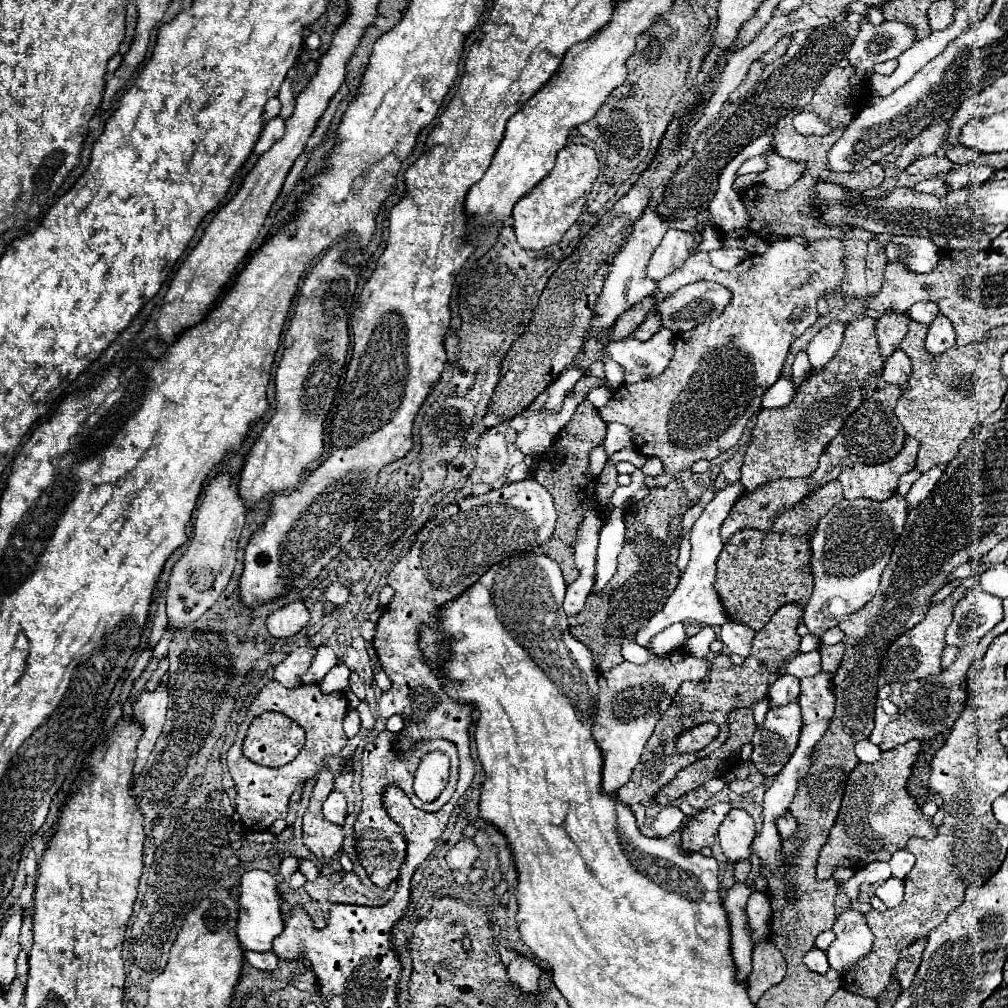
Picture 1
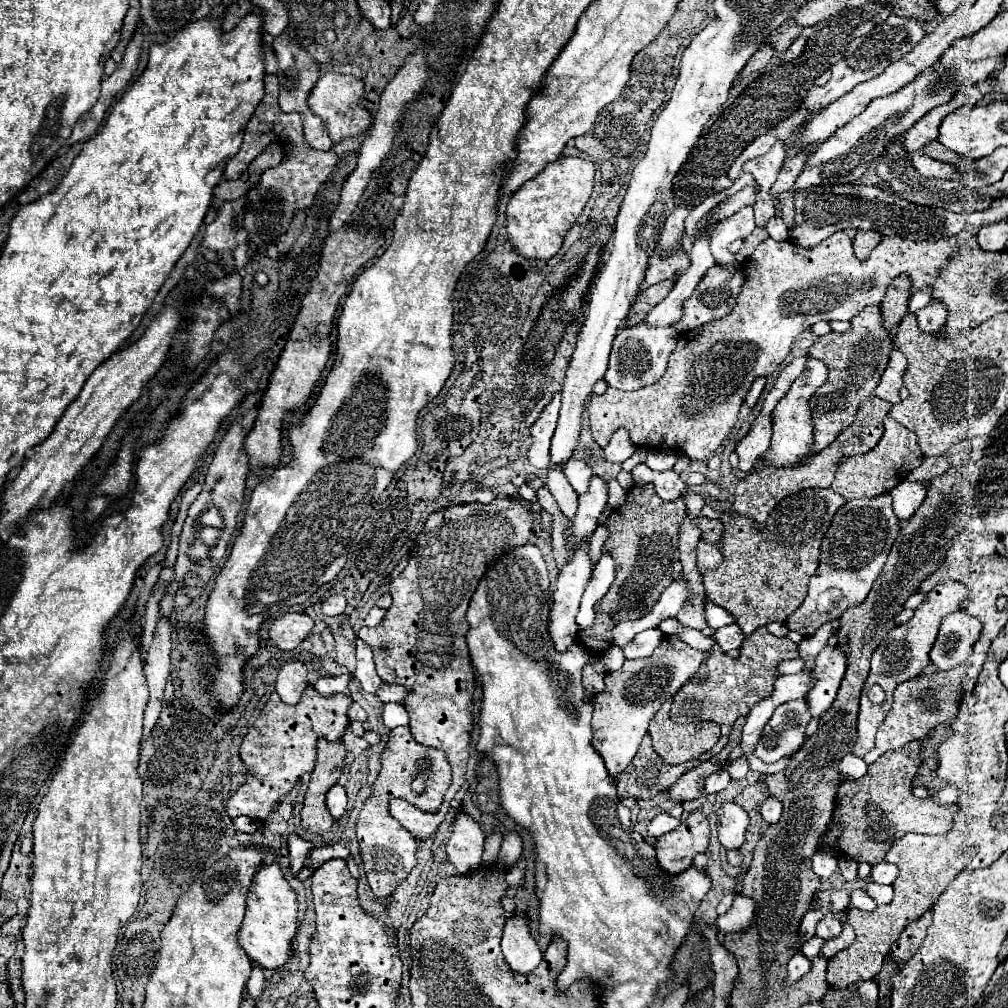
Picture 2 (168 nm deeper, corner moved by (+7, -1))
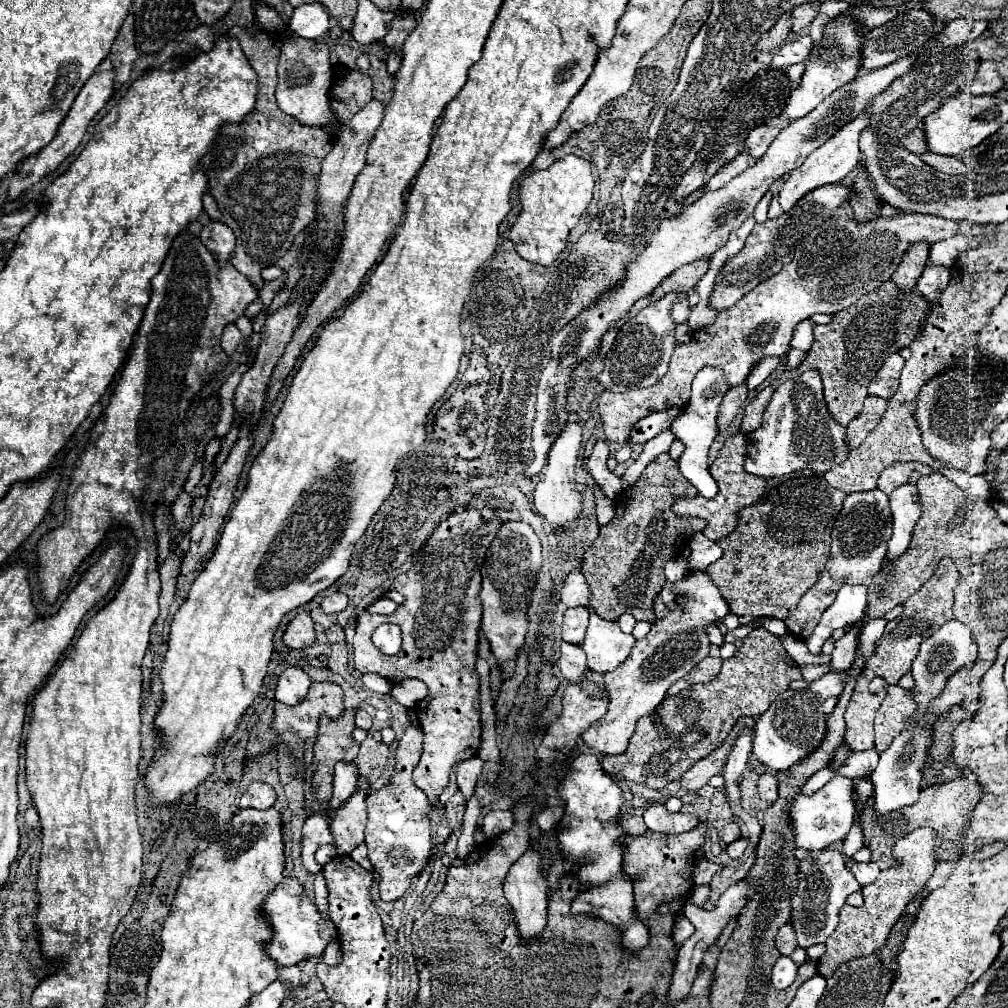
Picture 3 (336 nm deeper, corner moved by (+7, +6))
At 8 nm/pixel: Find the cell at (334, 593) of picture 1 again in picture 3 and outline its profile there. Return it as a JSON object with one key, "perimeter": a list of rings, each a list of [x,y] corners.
{"perimeter":[[[336,592],[336,594],[332,594],[332,596],[328,596],[328,598],[322,600],[322,610],[328,612],[328,614],[332,614],[332,612],[338,614],[338,612],[342,612],[346,606],[348,606],[348,598],[346,598],[346,594],[342,594],[342,592]]]}

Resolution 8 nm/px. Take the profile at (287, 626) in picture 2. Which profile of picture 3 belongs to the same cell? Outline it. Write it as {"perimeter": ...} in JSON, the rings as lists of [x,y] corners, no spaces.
{"perimeter":[[[300,612],[286,626],[282,640],[288,648],[306,648],[314,642],[314,622],[308,612]]]}

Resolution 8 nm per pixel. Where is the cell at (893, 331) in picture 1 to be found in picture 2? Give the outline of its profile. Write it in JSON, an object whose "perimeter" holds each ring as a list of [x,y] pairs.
{"perimeter":[[[898,275],[888,285],[886,295],[882,299],[882,317],[888,329],[896,327],[902,321],[902,317],[908,313],[910,289],[912,289],[912,279],[908,275]]]}

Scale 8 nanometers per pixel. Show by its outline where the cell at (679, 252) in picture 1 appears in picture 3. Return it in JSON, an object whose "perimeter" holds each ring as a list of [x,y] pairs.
{"perimeter":[[[694,164],[686,174],[684,174],[684,178],[682,178],[682,182],[676,186],[676,190],[674,190],[674,198],[676,198],[676,202],[682,202],[684,198],[688,198],[692,192],[696,192],[698,188],[702,188],[702,184],[704,184],[704,166],[698,166],[698,164]]]}

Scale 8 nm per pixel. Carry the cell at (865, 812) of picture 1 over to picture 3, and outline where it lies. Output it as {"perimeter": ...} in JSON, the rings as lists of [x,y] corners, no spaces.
{"perimeter":[[[962,776],[962,778],[956,778],[956,780],[948,780],[948,782],[942,782],[942,784],[928,786],[928,788],[924,788],[920,792],[920,798],[918,798],[916,804],[906,806],[904,810],[896,810],[892,814],[884,814],[884,818],[876,818],[874,794],[872,794],[872,798],[868,798],[868,802],[864,802],[864,810],[858,816],[860,818],[860,826],[864,830],[864,844],[872,852],[872,862],[876,862],[880,868],[890,868],[894,864],[894,858],[892,858],[894,842],[898,838],[902,838],[904,834],[920,828],[920,826],[930,826],[930,828],[936,830],[936,834],[940,838],[940,848],[936,852],[938,862],[940,860],[956,860],[962,850],[967,853],[973,853],[983,846],[991,844],[990,840],[977,839],[973,842],[967,838],[962,839],[962,830],[970,822],[970,812],[976,808],[980,796],[982,796],[980,784],[978,782],[970,782],[970,780],[966,780]]]}

